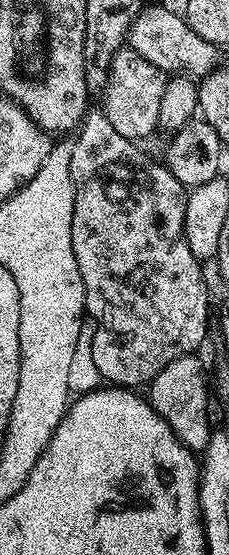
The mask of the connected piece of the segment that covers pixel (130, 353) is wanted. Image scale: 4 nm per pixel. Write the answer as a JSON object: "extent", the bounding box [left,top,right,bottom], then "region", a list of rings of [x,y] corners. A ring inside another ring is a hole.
{"extent":[71,109,209,388],"region":[[[90,109],[86,113],[75,137],[72,139],[71,184],[73,185],[73,219],[71,220],[71,248],[75,252],[75,264],[79,264],[79,276],[83,276],[85,289],[85,309],[88,317],[98,322],[97,331],[93,334],[93,347],[89,354],[93,357],[93,366],[106,378],[106,383],[117,388],[141,388],[152,382],[153,377],[171,360],[182,358],[185,354],[200,351],[201,341],[209,330],[209,290],[205,287],[205,274],[201,271],[202,259],[191,252],[185,239],[185,209],[189,199],[187,188],[174,176],[169,167],[160,161],[152,162],[138,143],[131,138],[119,136],[111,120],[107,120],[104,109]]]}

